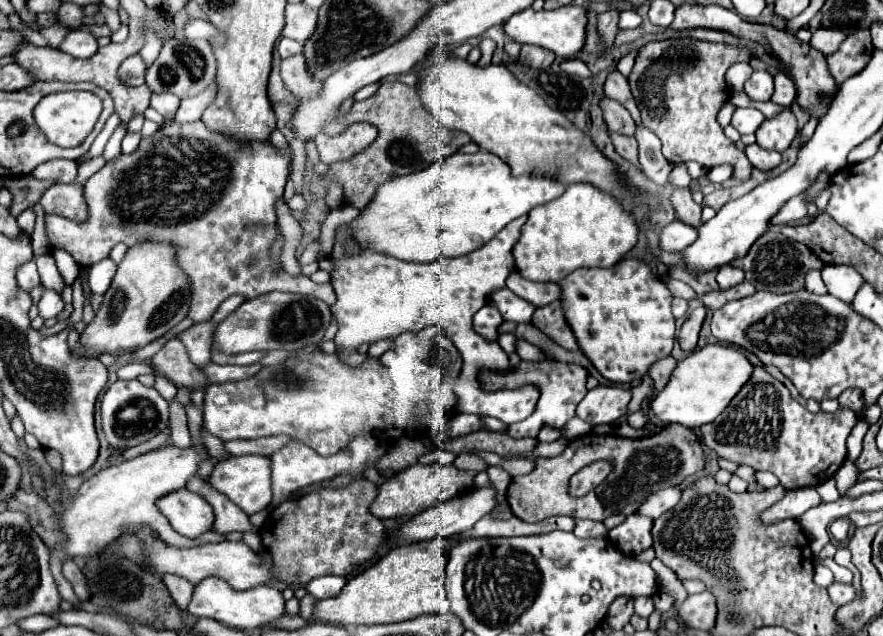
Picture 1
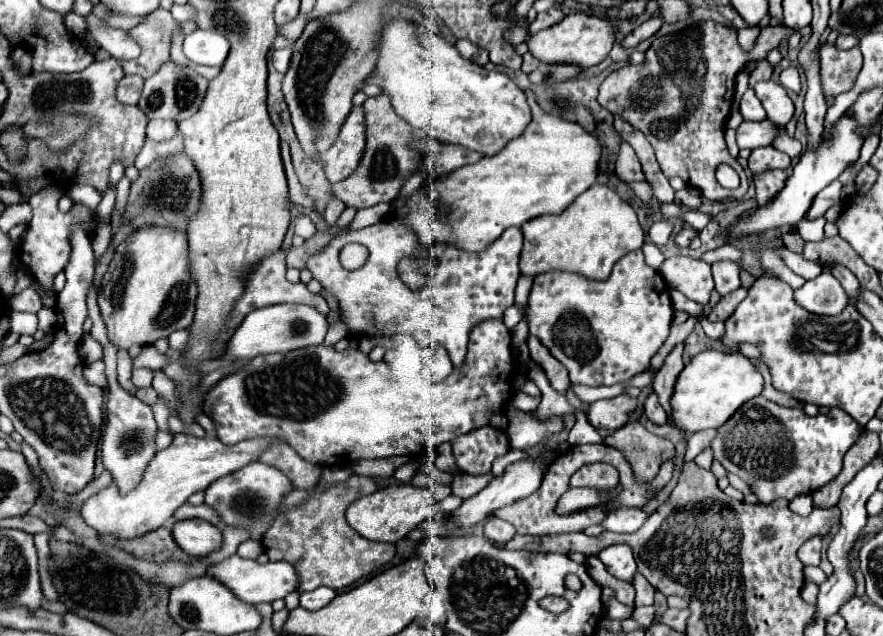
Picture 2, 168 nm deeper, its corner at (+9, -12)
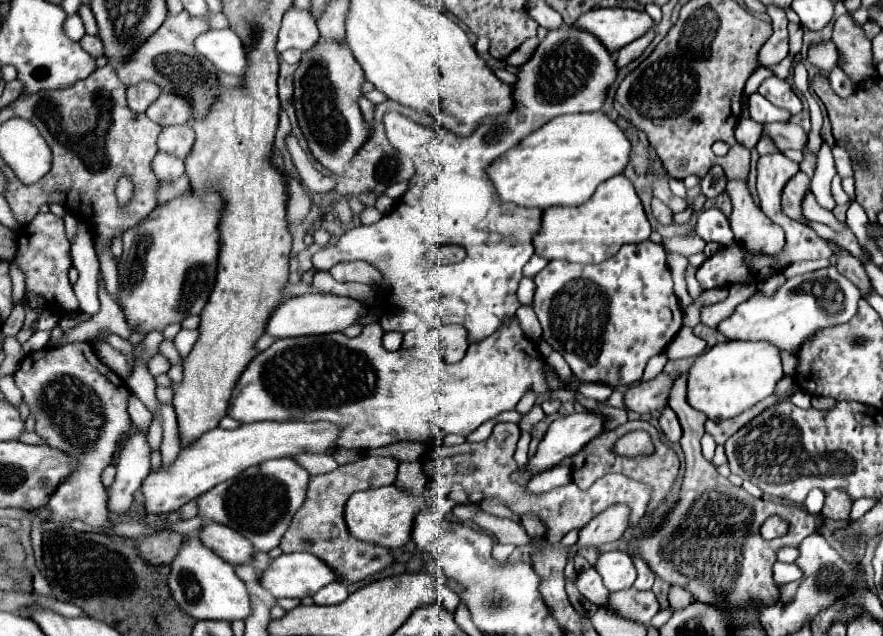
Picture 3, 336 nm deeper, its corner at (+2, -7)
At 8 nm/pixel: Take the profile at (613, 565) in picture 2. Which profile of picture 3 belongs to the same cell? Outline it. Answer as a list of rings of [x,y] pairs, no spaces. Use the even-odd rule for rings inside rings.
[[[620,550],[600,554],[596,562],[596,570],[610,592],[630,588],[636,580],[636,568],[632,564],[632,558]]]

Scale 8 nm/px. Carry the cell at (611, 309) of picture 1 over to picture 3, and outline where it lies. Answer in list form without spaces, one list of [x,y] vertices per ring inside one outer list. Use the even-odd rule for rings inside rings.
[[[650,240],[626,244],[604,264],[572,264],[568,260],[552,260],[540,274],[534,276],[534,284],[536,292],[532,308],[542,324],[542,340],[564,356],[580,382],[598,382],[608,386],[630,386],[640,382],[648,360],[662,354],[682,328],[682,308],[674,294],[666,252]]]

